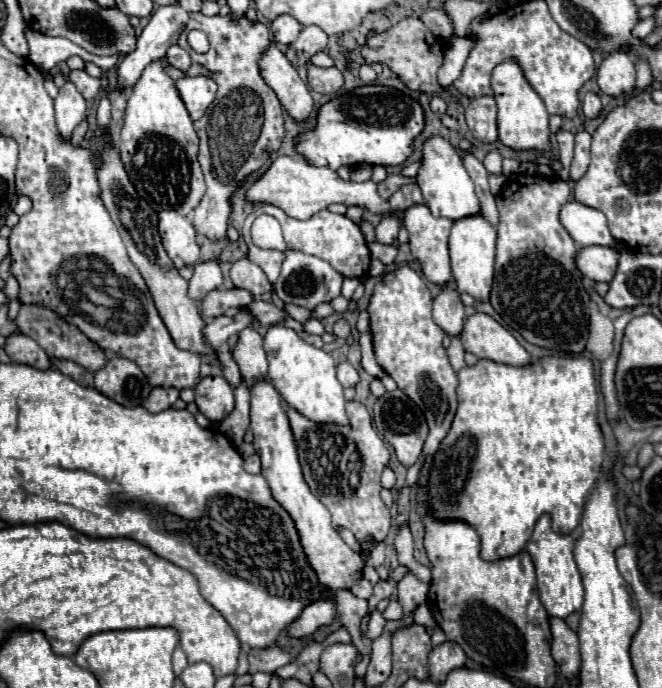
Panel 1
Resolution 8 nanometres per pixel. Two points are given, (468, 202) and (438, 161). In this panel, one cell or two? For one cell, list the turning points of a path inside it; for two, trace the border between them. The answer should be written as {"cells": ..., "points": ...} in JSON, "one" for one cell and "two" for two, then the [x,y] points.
{"cells":"one","points":[[455,182]]}

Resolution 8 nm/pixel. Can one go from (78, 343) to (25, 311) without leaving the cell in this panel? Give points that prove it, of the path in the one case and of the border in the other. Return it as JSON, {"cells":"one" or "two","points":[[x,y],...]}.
{"cells":"one","points":[[64,329]]}

